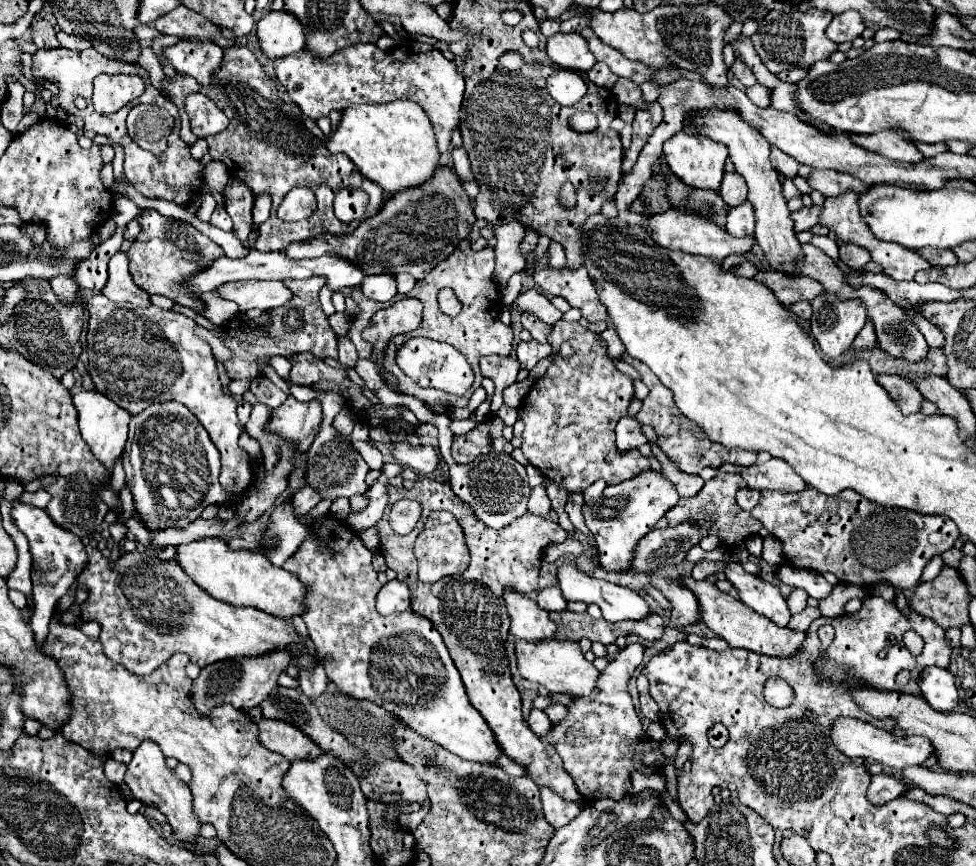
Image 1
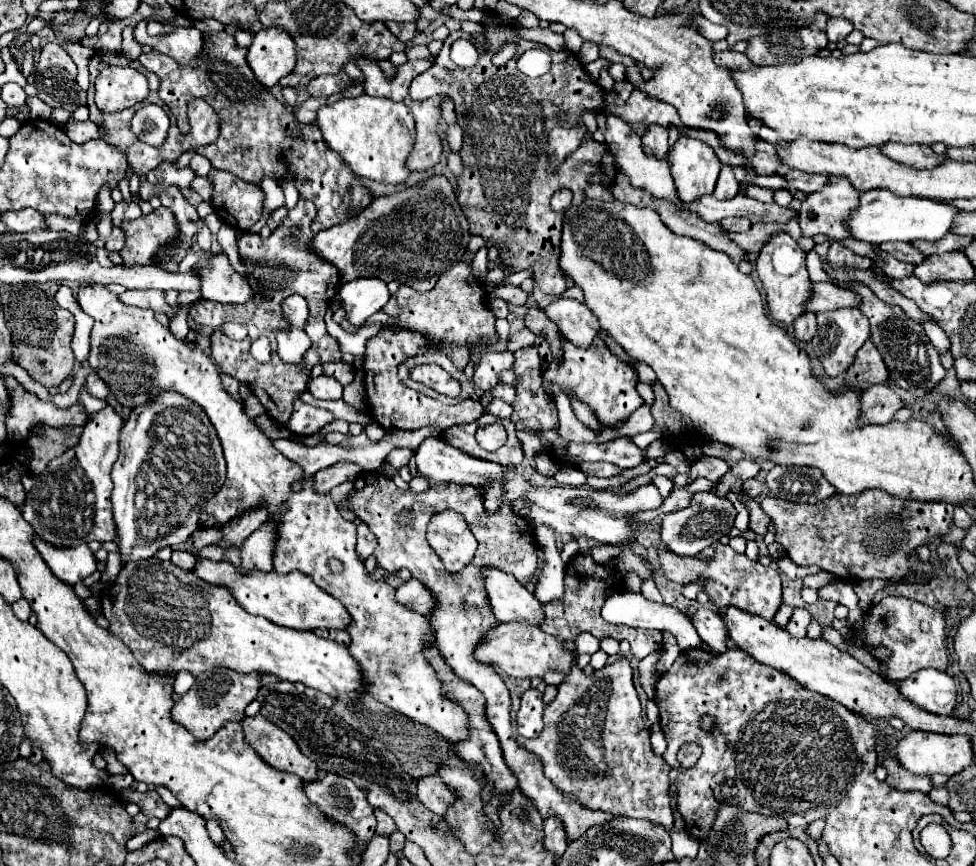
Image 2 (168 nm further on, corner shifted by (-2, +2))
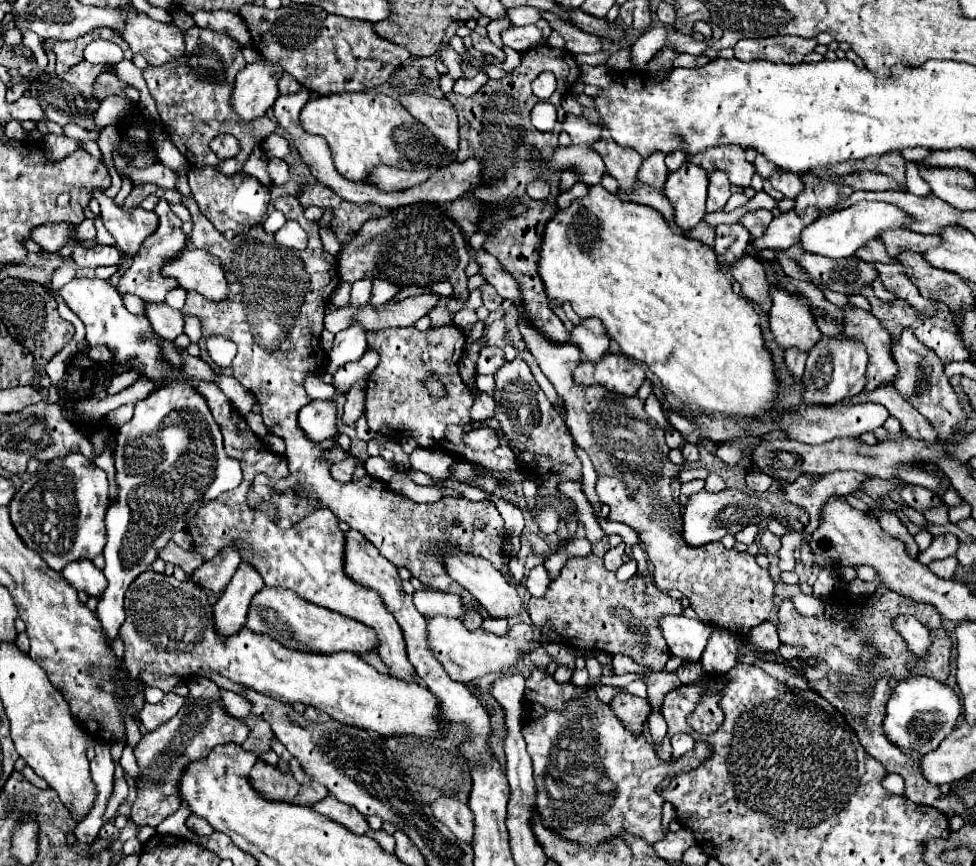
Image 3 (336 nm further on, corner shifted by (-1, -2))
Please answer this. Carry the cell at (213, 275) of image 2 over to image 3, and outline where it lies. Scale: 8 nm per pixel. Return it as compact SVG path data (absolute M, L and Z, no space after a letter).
M187 247L177 259L167 263L161 273L165 277L175 277L183 289L197 291L209 301L221 303L221 299L227 299L229 283L225 271L219 259L203 249Z

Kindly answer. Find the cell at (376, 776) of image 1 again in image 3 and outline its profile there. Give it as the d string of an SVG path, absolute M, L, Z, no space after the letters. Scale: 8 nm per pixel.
M439 797L431 803L433 815L447 825L461 841L471 843L473 839L473 815L467 803L461 803L455 797Z

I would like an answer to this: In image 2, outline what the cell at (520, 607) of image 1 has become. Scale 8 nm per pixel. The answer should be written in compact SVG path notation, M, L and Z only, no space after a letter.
M484 567L482 577L498 623L526 619L538 625L540 619L544 619L540 601L536 601L534 595L524 585L520 585L514 575L498 571L496 567Z

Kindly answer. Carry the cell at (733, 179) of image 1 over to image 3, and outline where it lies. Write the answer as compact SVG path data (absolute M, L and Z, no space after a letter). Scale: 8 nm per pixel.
M723 171L709 173L709 197L707 197L707 213L721 211L721 207L731 197L731 183Z

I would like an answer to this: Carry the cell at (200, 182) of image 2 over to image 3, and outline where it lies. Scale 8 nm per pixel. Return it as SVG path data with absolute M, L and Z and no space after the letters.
M153 163L145 169L125 169L125 175L131 179L133 185L143 185L143 183L155 183L159 187L165 189L175 189L175 181L177 181L177 173L171 171L170 168L163 163Z

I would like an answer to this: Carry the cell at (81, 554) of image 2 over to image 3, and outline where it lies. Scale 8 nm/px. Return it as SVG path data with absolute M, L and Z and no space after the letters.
M79 559L75 563L69 563L61 571L61 575L71 587L75 587L77 591L85 591L91 597L101 597L107 587L105 575L89 559Z

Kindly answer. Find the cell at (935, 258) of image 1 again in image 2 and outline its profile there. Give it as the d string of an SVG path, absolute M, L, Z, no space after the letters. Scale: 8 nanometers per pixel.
M882 243L882 245L878 245L878 247L880 247L882 251L886 251L888 255L896 257L898 261L904 261L904 263L916 265L916 263L924 261L924 255L918 253L910 243Z

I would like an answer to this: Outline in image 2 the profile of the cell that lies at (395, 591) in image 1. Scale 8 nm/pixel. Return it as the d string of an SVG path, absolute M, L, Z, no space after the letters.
M414 577L396 589L396 601L404 603L406 607L410 607L410 609L414 609L426 617L436 607L436 599L434 599L432 591L428 587L424 587L424 583L420 583Z

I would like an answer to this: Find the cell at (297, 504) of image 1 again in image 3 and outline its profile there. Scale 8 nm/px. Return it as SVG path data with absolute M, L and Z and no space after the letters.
M351 459L341 461L341 463L335 463L335 465L331 465L331 477L333 477L335 481L347 483L347 481L351 481L353 469L355 469L355 463L353 463Z

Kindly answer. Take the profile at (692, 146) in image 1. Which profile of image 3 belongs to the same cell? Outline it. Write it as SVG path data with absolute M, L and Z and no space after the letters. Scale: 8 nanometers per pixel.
M685 161L677 171L671 171L665 183L665 195L675 209L675 225L681 231L695 227L705 217L709 173L703 167Z

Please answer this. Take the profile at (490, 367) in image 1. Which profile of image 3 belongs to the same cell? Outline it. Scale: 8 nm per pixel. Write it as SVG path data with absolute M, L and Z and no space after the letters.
M485 347L479 353L477 373L479 375L493 375L505 363L505 353L499 347Z

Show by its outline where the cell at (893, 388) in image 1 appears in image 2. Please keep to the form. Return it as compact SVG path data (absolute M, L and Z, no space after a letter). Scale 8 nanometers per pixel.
M870 387L860 397L860 423L886 425L892 421L892 415L902 407L902 401L890 387Z

